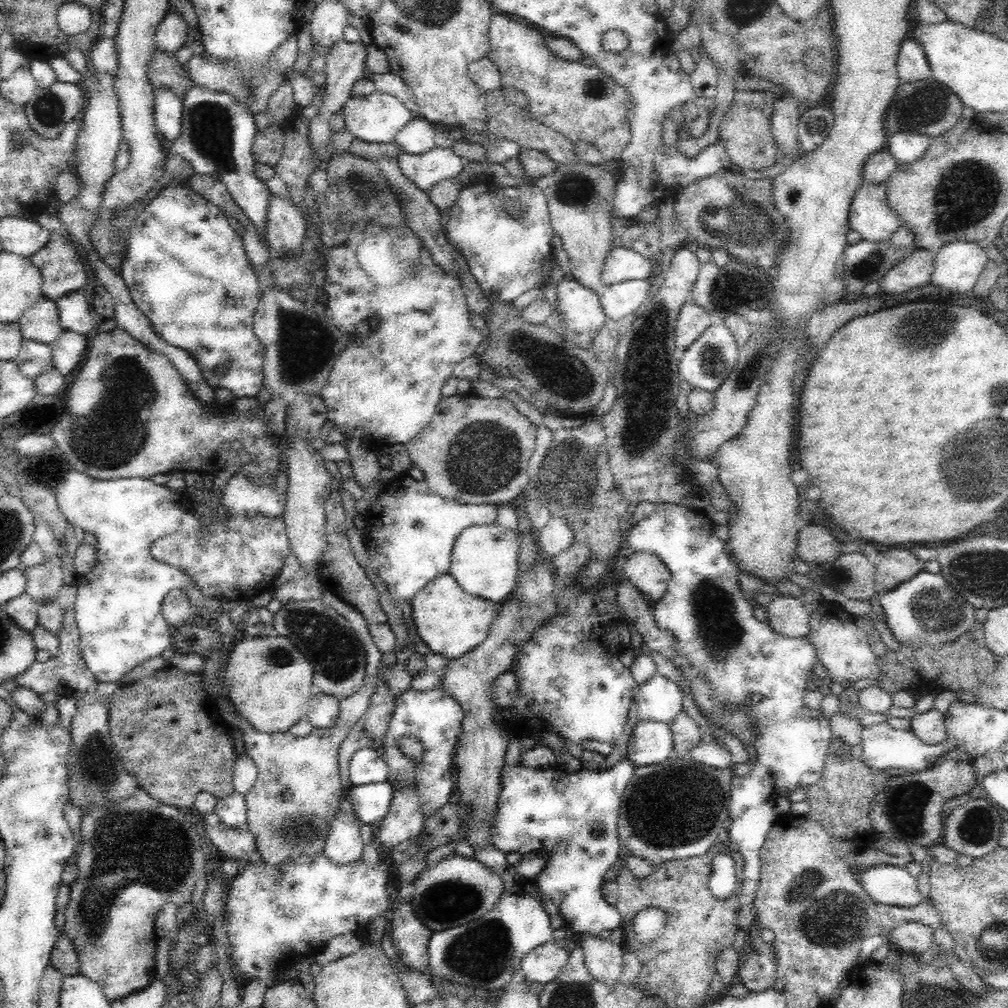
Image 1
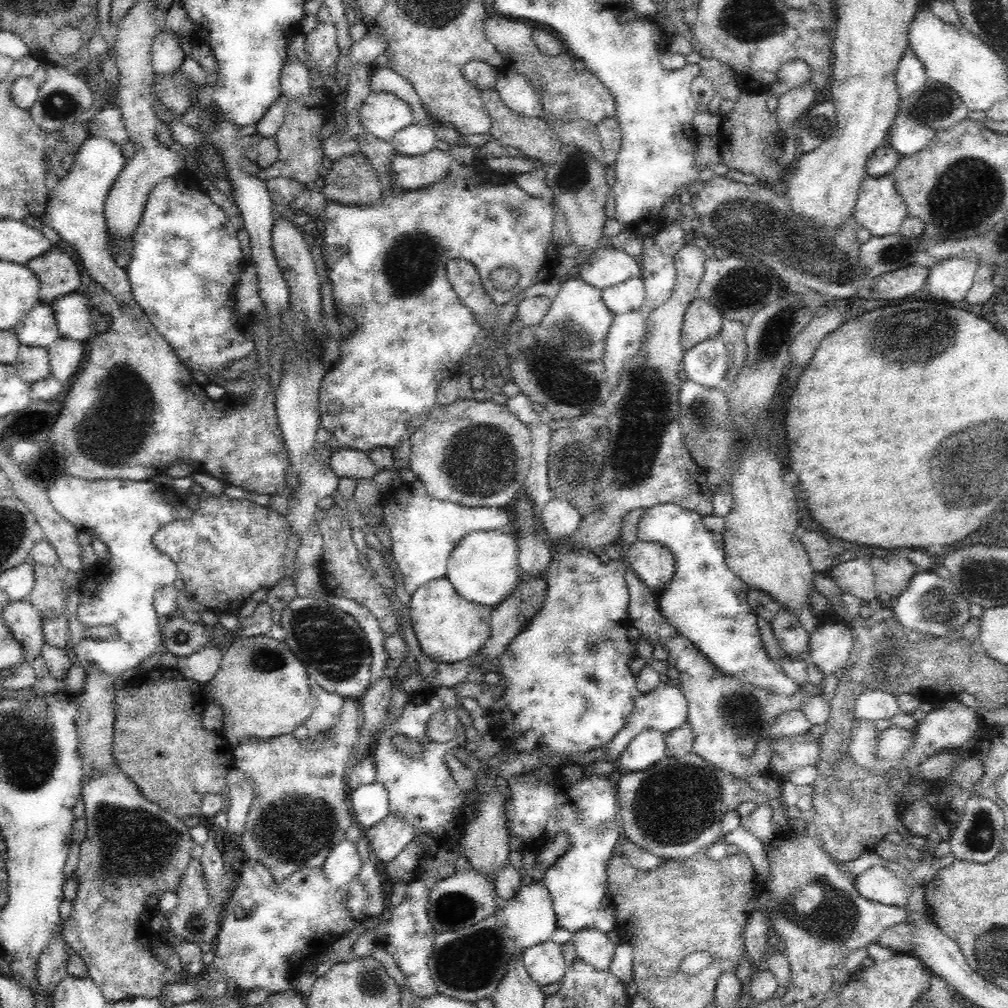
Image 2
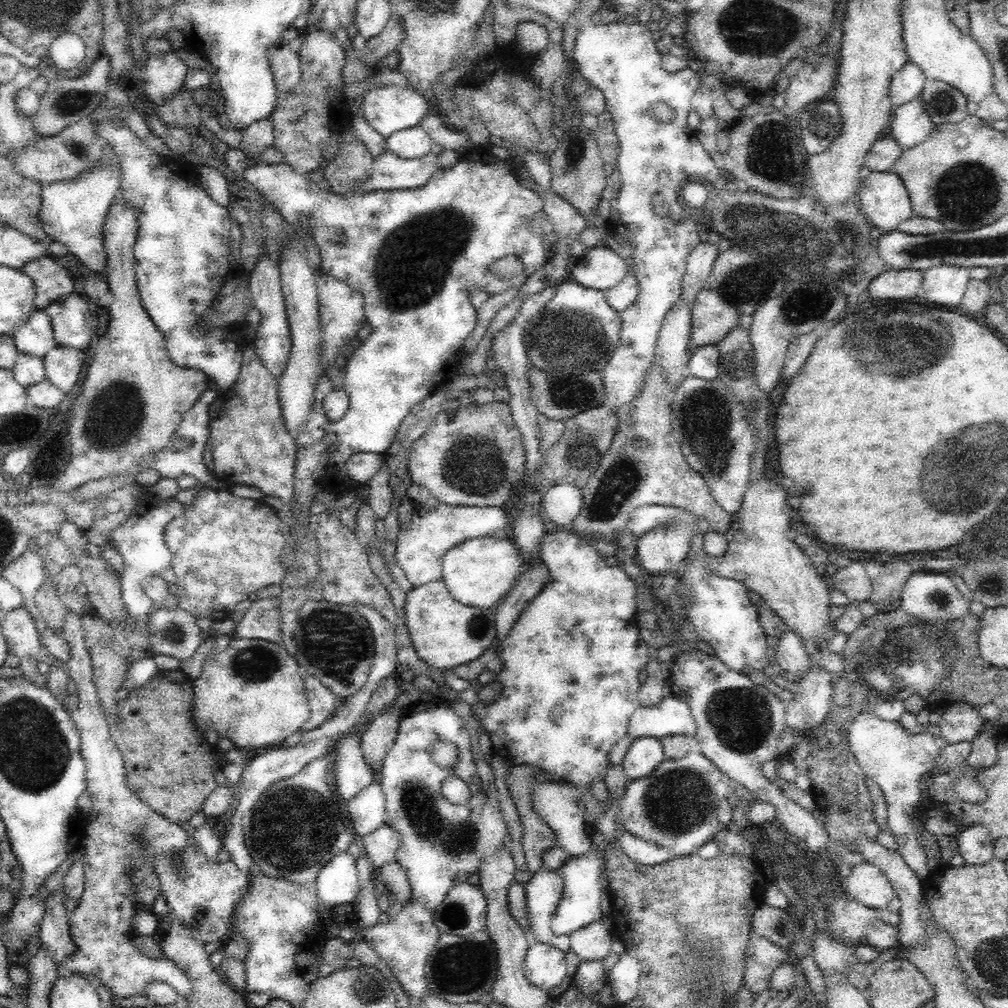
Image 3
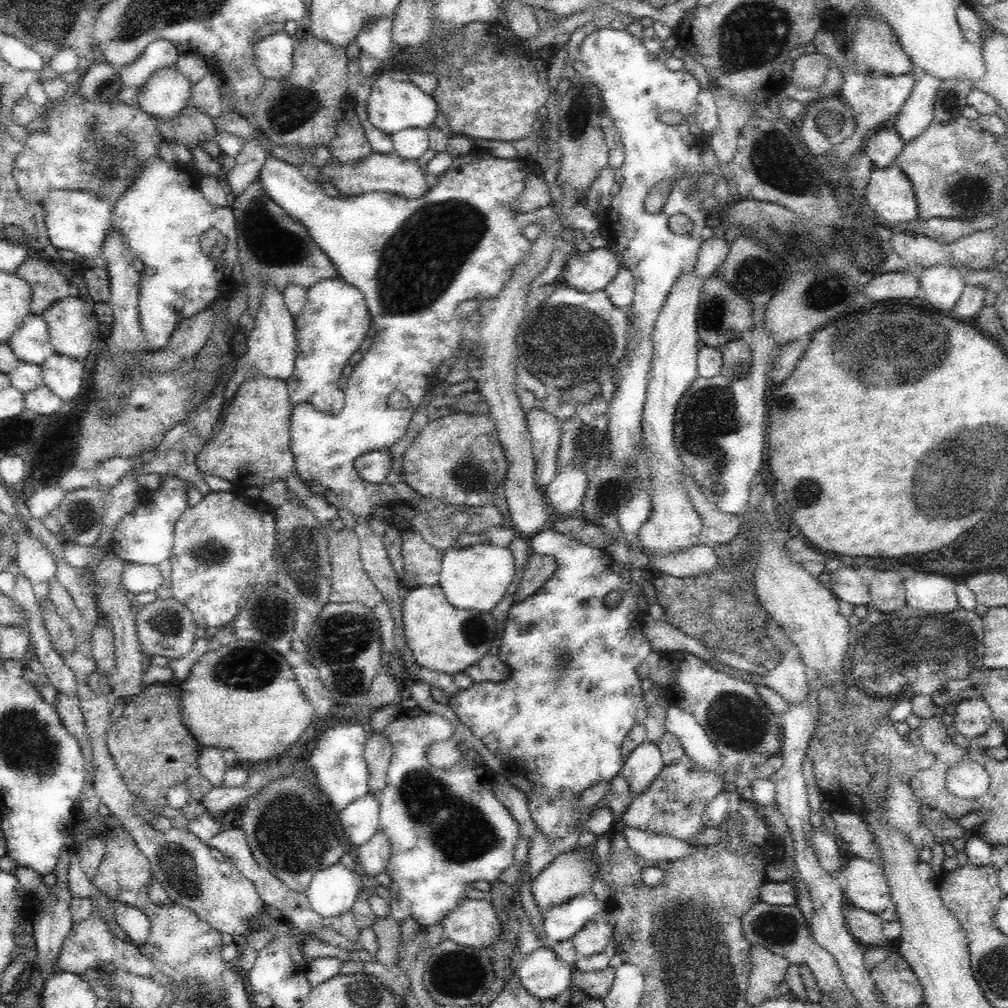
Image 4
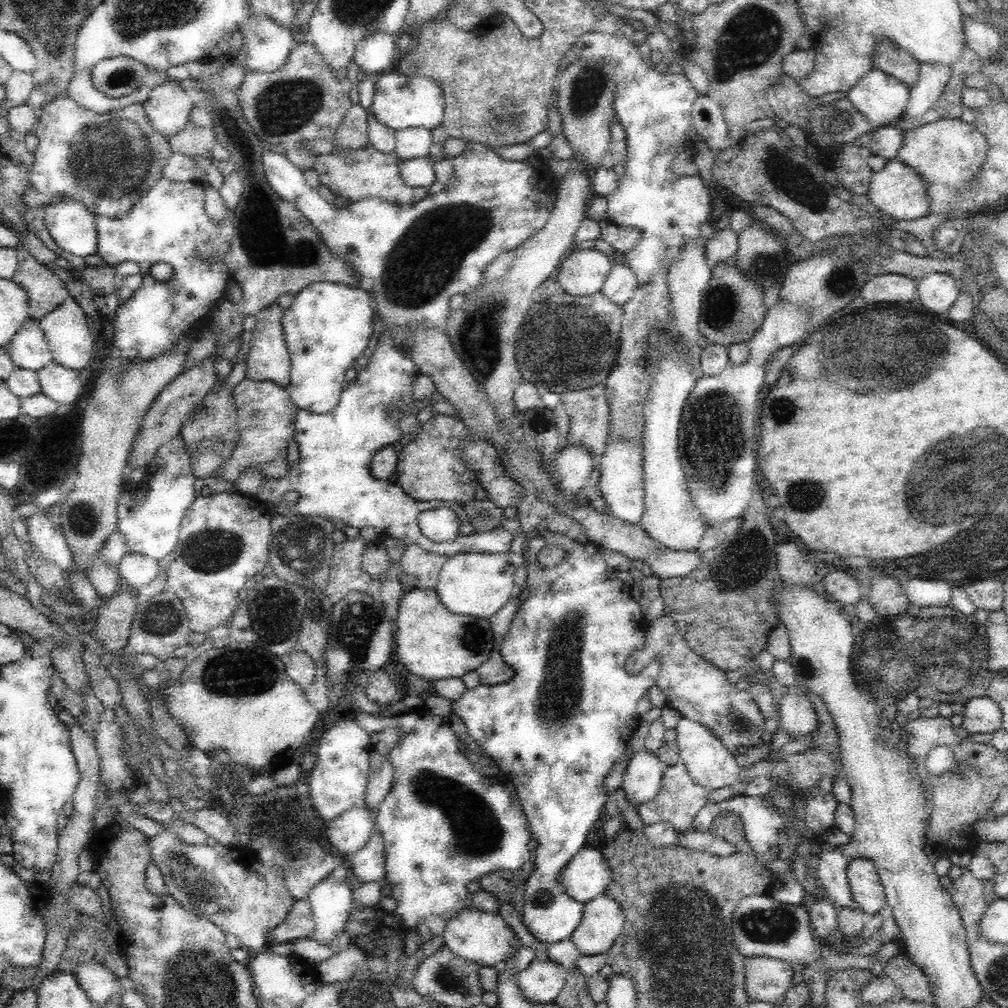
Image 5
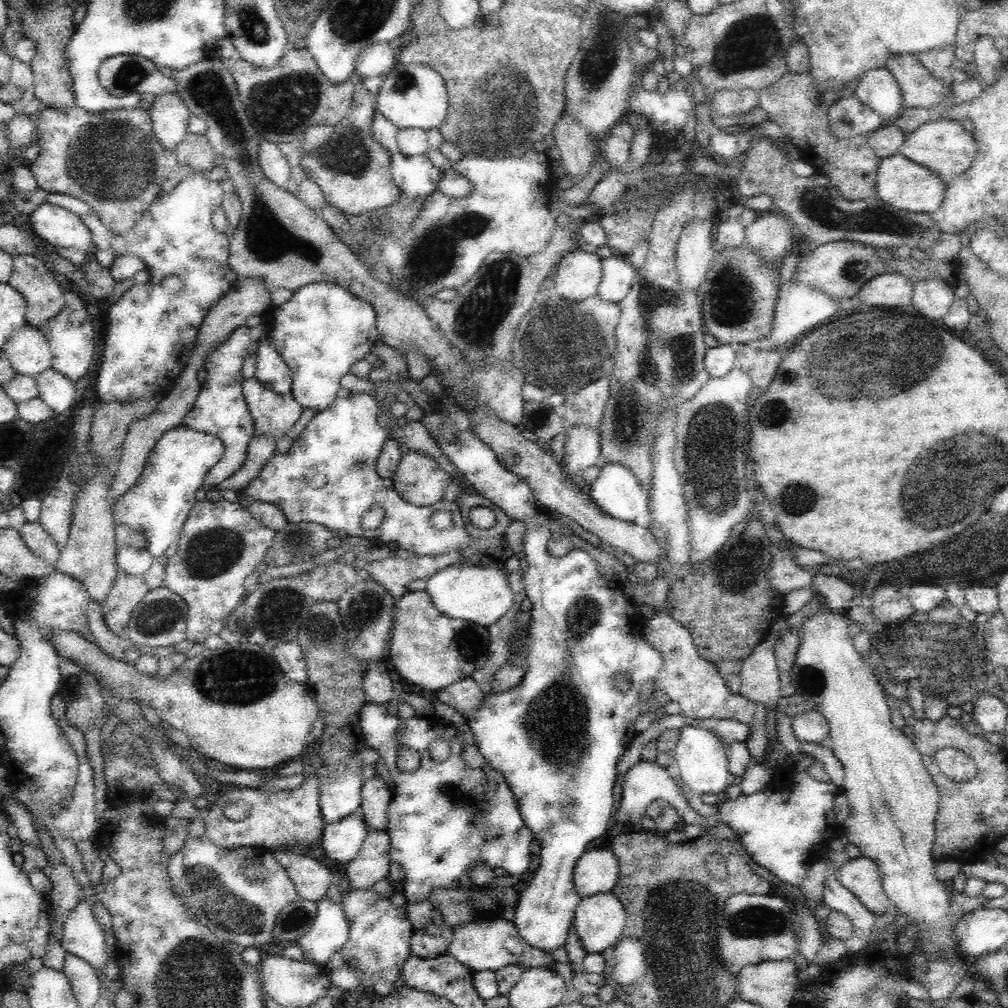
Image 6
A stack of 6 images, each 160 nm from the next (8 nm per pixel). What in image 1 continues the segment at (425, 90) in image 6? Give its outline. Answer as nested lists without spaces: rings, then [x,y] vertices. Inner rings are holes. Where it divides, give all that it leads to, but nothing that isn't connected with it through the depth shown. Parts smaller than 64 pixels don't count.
[[[376,90],[364,97],[350,97],[343,110],[346,129],[366,143],[394,143],[396,133],[416,117],[396,96]]]

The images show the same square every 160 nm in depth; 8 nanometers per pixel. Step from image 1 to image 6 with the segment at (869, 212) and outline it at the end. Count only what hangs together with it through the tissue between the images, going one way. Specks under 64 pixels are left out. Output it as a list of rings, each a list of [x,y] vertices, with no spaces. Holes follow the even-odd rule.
[[[899,150],[883,158],[877,170],[877,198],[889,206],[910,212],[932,214],[944,200],[947,183],[929,167],[908,160]]]

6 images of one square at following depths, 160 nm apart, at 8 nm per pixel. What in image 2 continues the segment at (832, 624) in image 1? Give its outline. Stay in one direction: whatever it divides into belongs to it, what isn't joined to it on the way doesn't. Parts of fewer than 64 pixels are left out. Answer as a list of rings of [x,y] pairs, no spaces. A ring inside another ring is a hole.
[[[848,621],[836,626],[823,626],[819,623],[811,633],[808,658],[825,677],[834,674],[848,662],[852,648],[854,633]]]

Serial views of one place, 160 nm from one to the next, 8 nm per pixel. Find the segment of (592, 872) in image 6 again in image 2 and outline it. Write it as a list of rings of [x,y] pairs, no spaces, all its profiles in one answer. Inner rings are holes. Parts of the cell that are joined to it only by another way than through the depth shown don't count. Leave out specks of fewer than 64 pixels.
[[[533,881],[522,885],[520,892],[492,916],[460,929],[460,932],[443,931],[436,937],[428,967],[437,992],[470,1003],[492,997],[513,956],[520,955],[534,944],[551,941],[556,928],[555,910],[547,886]]]

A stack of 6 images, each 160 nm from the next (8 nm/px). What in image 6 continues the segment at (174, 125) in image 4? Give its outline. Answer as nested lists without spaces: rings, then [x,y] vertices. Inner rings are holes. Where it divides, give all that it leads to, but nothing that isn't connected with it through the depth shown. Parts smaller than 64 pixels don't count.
[[[186,133],[184,140],[175,148],[180,165],[190,166],[192,171],[207,171],[215,167],[216,154],[206,135]]]

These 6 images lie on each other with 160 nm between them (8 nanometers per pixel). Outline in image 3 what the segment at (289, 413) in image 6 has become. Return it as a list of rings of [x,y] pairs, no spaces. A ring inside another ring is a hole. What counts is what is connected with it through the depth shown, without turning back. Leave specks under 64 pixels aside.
[[[254,341],[246,342],[242,348],[242,372],[256,372],[256,376],[248,376],[243,383],[234,382],[234,386],[221,391],[216,400],[208,407],[210,416],[208,442],[213,458],[213,475],[218,481],[226,482],[226,488],[232,485],[245,485],[259,489],[264,497],[279,497],[284,505],[293,502],[293,480],[296,460],[298,460],[298,445],[296,437],[286,428],[282,416],[279,399],[278,377],[272,376],[270,371],[260,362],[260,357],[254,351]]]

